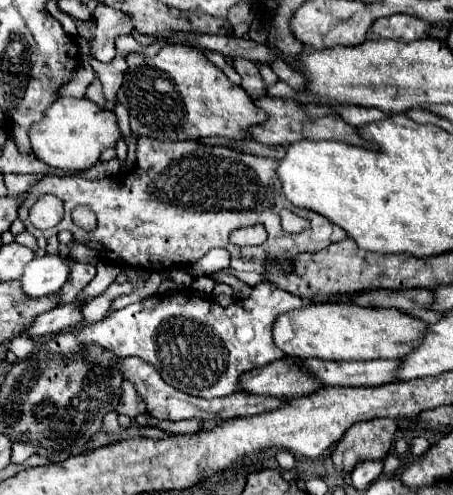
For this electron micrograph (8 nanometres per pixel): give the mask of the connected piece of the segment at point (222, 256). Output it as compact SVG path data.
M210 249L200 261L190 267L184 267L192 277L208 277L216 271L222 271L230 265L230 253L226 249Z

